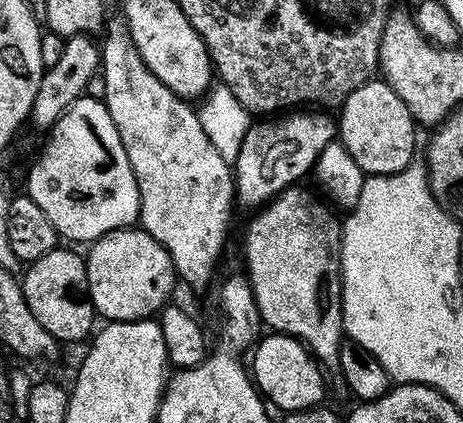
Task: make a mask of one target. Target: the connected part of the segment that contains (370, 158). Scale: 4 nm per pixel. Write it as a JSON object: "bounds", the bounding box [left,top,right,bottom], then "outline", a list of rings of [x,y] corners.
{"bounds":[337,77,417,176],"outline":[[[375,77],[363,83],[344,101],[337,111],[337,139],[364,176],[399,174],[411,163],[417,150],[417,124],[411,110],[393,93],[391,86]]]}

